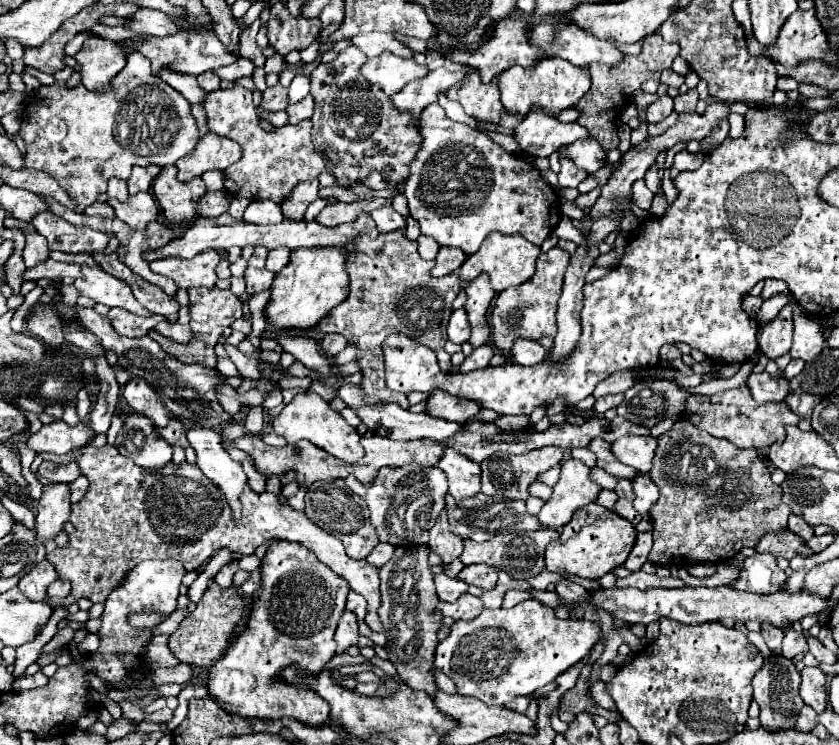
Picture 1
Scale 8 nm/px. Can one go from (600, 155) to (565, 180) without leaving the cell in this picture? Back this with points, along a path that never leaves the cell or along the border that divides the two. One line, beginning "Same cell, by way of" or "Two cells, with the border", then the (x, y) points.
Two cells, with the border (560, 155), (568, 155), (570, 159), (573, 159), (573, 162), (578, 167), (581, 167), (583, 170), (586, 170), (588, 173), (590, 173)

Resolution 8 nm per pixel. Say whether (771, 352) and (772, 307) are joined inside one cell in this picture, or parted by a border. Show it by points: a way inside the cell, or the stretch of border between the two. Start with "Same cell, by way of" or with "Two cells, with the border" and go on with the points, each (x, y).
Two cells, with the border (760, 325), (772, 322), (779, 315), (779, 312), (781, 312), (781, 310), (788, 303), (792, 302)

